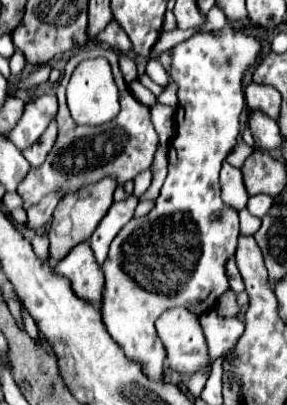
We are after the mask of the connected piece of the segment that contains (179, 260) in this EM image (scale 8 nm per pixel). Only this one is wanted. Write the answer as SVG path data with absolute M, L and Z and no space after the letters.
M228 24L226 28L218 30L218 32L212 32L212 34L194 34L192 38L188 38L186 42L178 44L172 48L172 58L170 58L170 70L168 70L168 76L170 80L176 82L178 86L178 110L176 110L176 136L172 138L170 142L170 148L168 148L168 176L166 176L166 182L160 190L160 196L156 198L156 206L142 218L132 218L118 234L116 238L112 240L110 244L110 252L108 252L108 258L104 260L102 264L102 272L104 272L104 278L106 278L106 284L104 284L104 292L102 292L102 304L100 304L100 312L102 312L102 322L108 330L108 334L114 338L114 342L118 342L124 350L124 354L128 358L134 358L138 362L144 362L144 370L148 374L148 378L152 380L160 380L162 378L162 362L164 362L164 346L156 334L156 328L154 328L154 322L156 318L166 312L168 308L174 308L174 306L184 306L188 308L190 312L194 314L204 314L208 310L212 310L216 306L216 300L230 288L228 286L228 276L226 276L226 262L228 258L234 256L236 252L236 242L238 242L238 234L240 234L240 226L238 226L238 212L236 210L230 210L230 206L226 206L220 198L220 184L218 184L218 172L220 172L220 166L224 162L224 158L228 156L228 152L236 146L238 142L238 134L240 134L240 116L244 112L244 90L242 90L242 78L244 78L244 72L254 64L256 56L260 52L260 42L254 40L254 36L248 36L244 34L242 30L238 30L236 26Z

